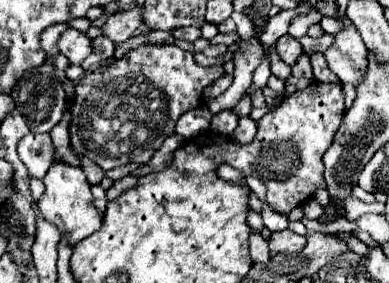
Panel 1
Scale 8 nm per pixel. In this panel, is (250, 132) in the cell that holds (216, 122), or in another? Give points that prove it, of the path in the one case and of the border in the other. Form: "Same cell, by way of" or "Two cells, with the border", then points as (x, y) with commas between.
Two cells, with the border (231, 136), (234, 130), (238, 127), (239, 117)

